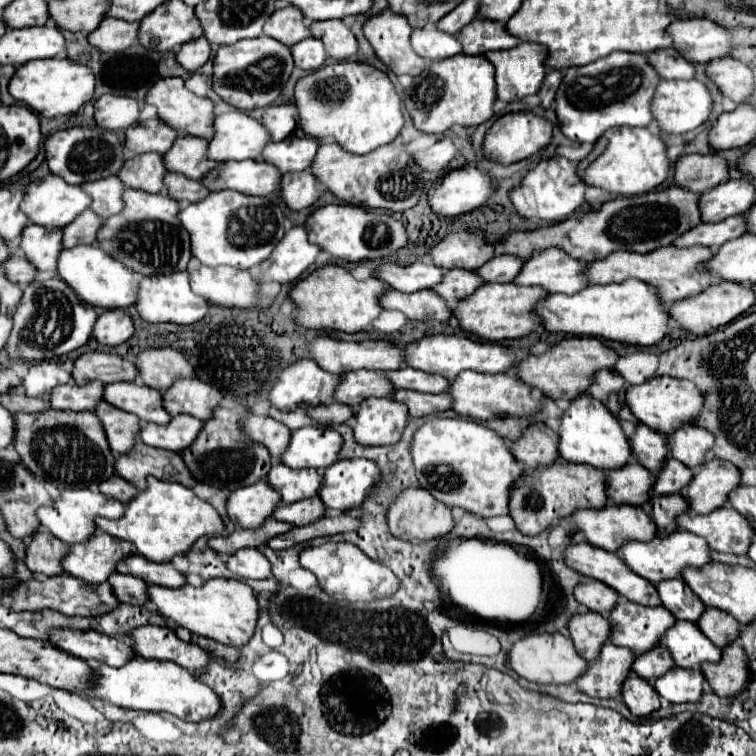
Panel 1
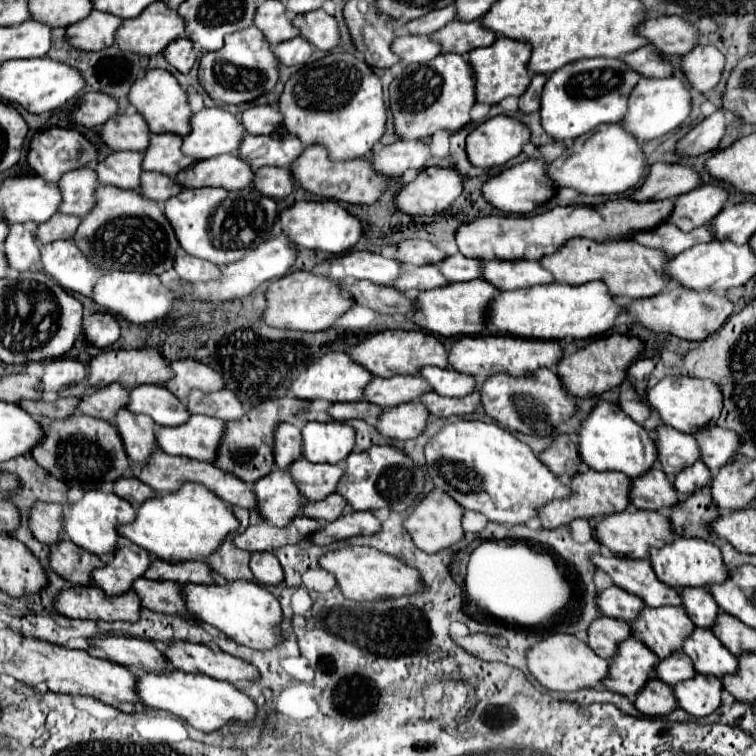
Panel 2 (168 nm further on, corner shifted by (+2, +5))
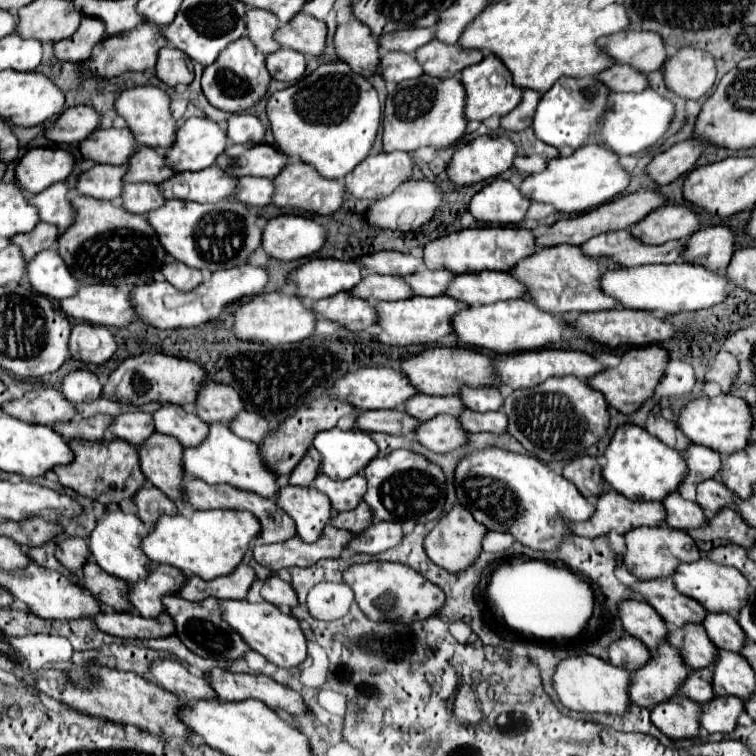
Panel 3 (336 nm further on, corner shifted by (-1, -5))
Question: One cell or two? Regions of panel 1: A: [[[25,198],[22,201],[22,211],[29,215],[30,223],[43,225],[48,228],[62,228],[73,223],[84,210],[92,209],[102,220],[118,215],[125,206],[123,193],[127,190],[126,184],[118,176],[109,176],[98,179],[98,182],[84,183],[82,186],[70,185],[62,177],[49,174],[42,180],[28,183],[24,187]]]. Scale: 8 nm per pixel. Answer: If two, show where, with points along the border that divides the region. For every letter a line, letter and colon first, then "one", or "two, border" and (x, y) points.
A: two, border (82, 186), (92, 198), (89, 208)

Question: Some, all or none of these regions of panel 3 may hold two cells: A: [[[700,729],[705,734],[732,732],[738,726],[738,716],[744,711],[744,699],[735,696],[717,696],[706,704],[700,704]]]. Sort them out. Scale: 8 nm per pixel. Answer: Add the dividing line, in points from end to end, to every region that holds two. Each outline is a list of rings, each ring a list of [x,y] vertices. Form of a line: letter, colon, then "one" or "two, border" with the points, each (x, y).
A: one

